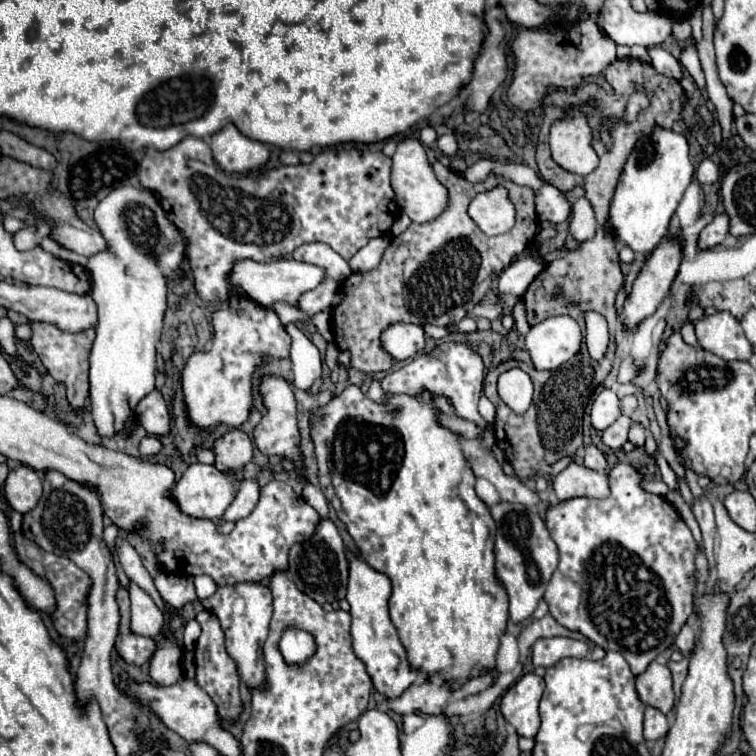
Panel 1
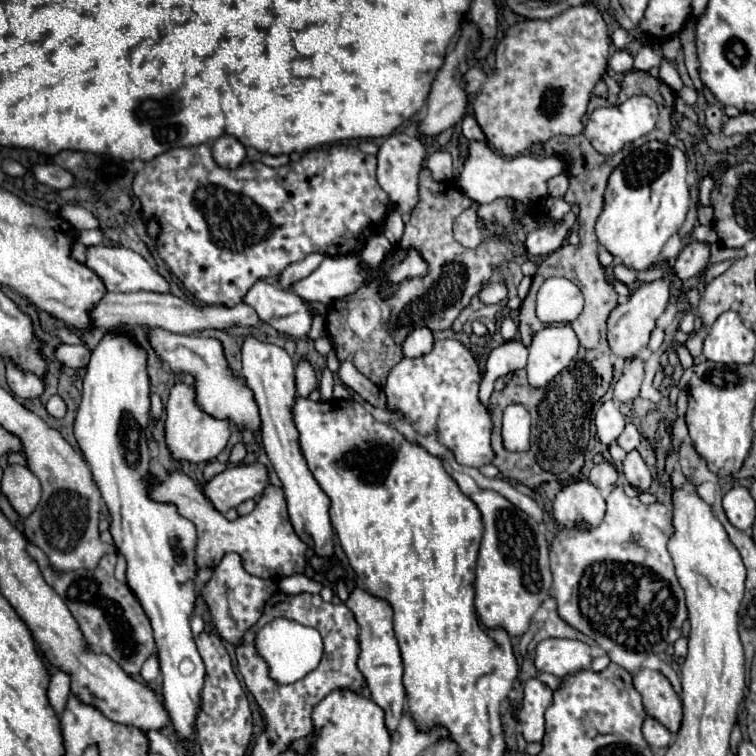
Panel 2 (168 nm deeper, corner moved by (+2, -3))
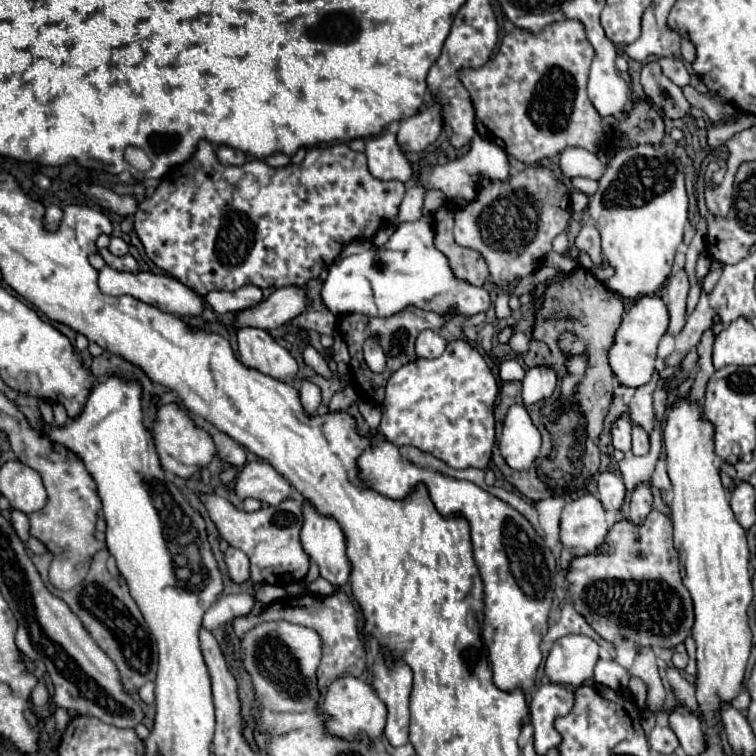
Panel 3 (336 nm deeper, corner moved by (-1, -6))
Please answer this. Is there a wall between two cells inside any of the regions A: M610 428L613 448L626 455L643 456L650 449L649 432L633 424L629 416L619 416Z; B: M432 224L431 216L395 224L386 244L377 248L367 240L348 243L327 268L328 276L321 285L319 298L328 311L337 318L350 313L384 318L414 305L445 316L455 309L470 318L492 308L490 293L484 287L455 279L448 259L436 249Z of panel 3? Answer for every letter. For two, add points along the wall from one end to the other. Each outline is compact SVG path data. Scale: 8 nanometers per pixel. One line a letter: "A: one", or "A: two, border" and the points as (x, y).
A: two, border (633, 424), (630, 430), (631, 454)
B: one

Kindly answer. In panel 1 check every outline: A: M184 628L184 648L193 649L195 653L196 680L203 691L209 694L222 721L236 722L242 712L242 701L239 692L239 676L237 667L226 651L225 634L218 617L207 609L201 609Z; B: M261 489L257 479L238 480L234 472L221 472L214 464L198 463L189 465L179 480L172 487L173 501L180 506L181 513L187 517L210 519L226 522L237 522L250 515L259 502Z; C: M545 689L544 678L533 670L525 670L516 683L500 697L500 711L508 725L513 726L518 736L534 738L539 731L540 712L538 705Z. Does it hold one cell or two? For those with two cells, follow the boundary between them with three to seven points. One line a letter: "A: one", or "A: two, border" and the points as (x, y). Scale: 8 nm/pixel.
A: two, border (195, 619), (201, 630), (193, 648)
B: two, border (240, 481), (235, 496), (219, 517), (219, 520)
C: one

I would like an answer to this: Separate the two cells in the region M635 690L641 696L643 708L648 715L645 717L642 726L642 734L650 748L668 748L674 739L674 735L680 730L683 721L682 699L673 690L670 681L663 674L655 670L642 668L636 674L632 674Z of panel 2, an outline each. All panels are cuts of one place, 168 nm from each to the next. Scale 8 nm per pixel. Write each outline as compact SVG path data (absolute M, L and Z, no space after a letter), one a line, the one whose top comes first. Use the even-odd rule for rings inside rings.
M647 667L642 668L636 674L632 674L632 680L635 690L641 696L645 713L661 722L672 735L677 735L683 721L683 706L682 699L673 690L670 681L657 668L647 670Z
M647 715L643 721L642 734L650 748L668 748L674 739L672 735L661 722Z

